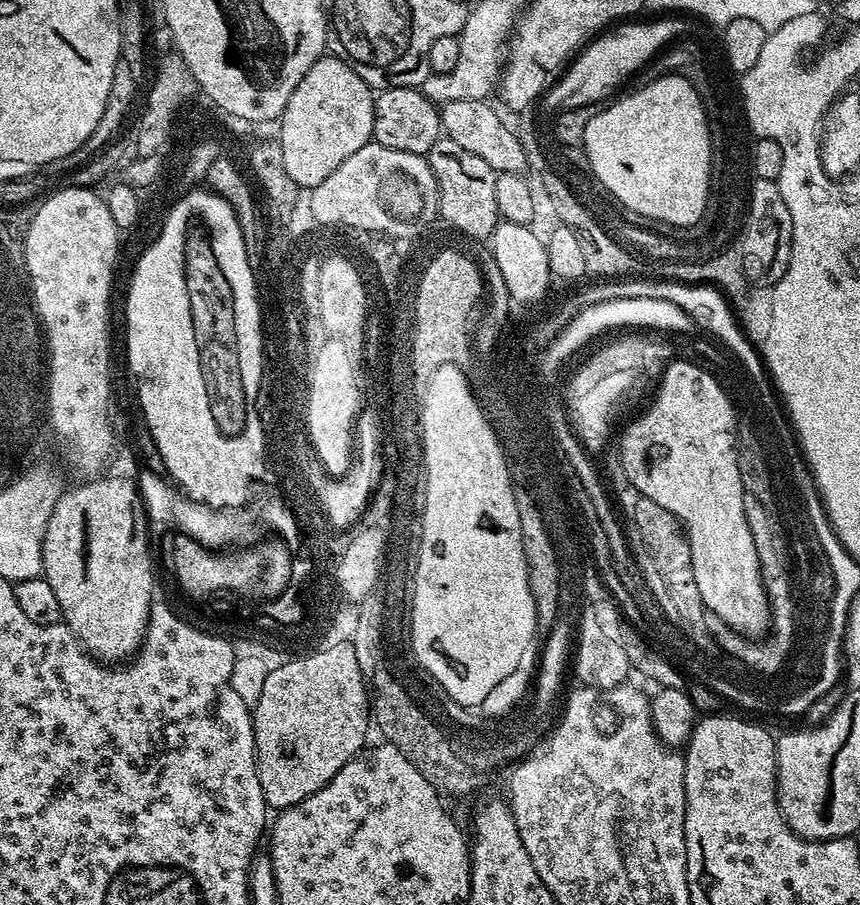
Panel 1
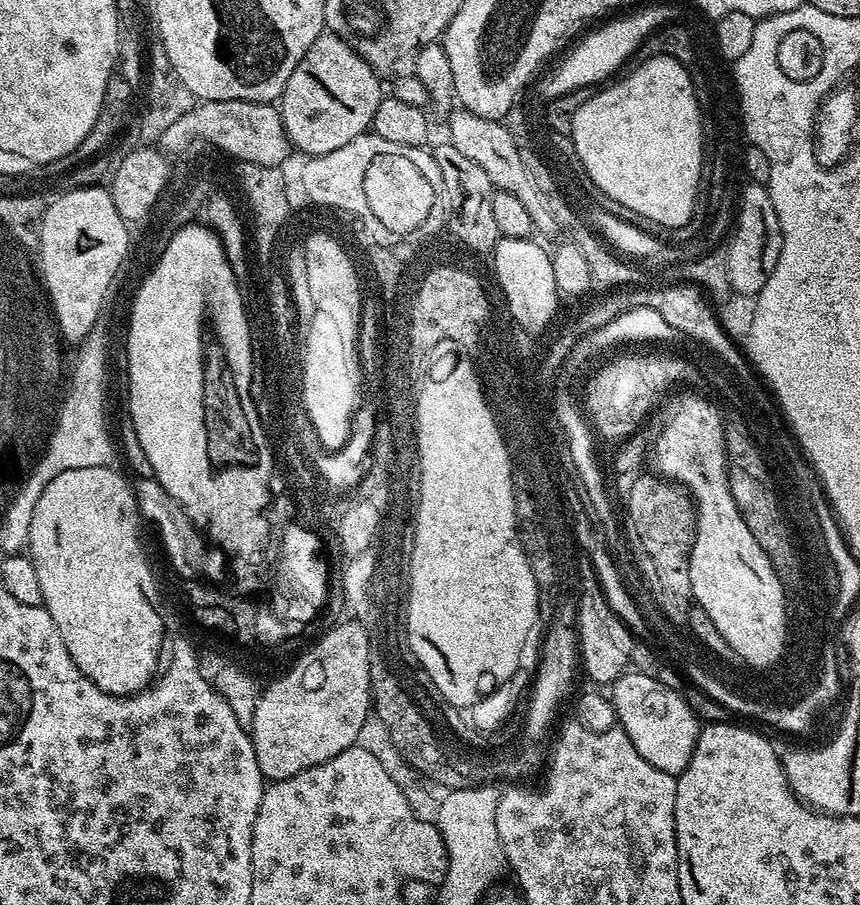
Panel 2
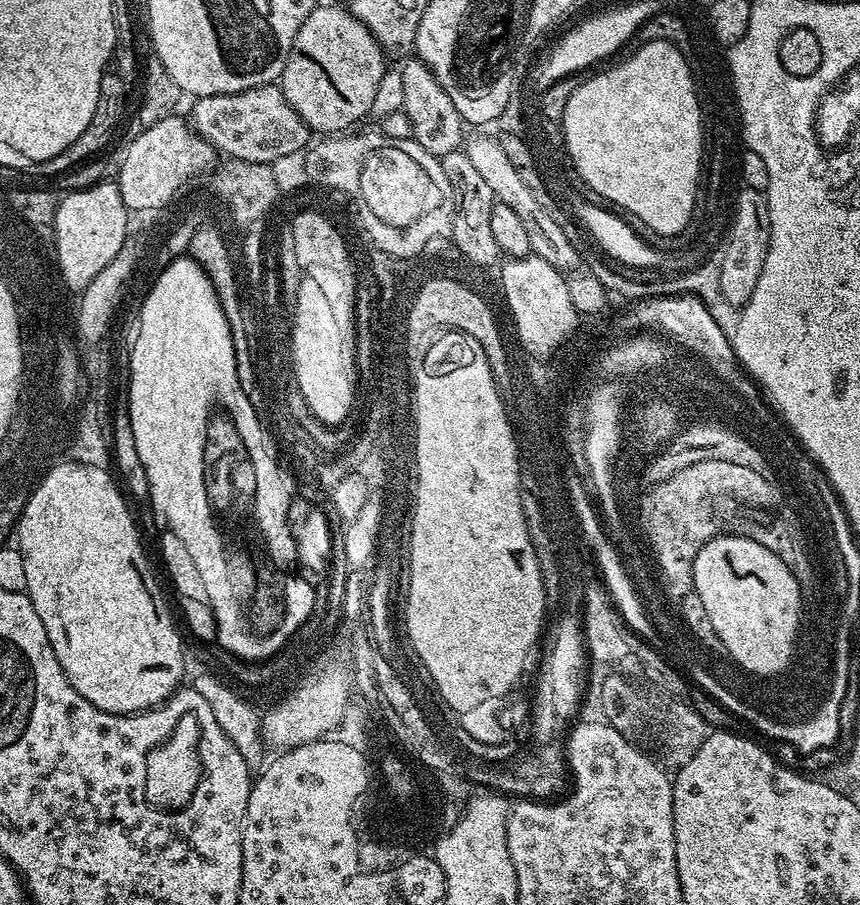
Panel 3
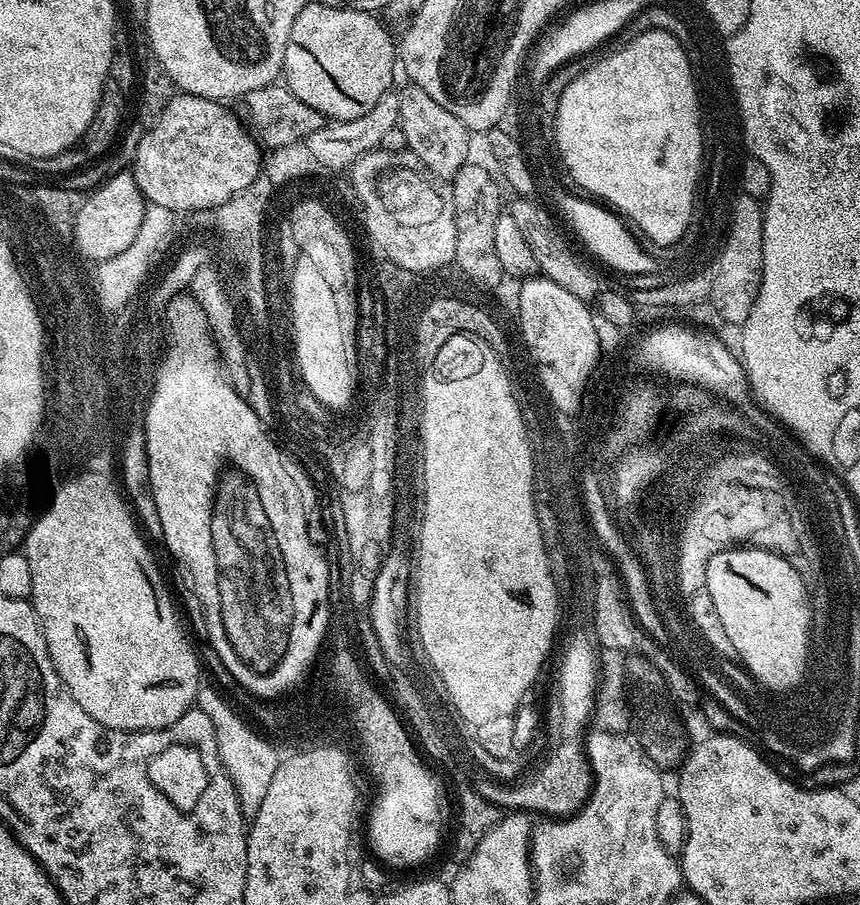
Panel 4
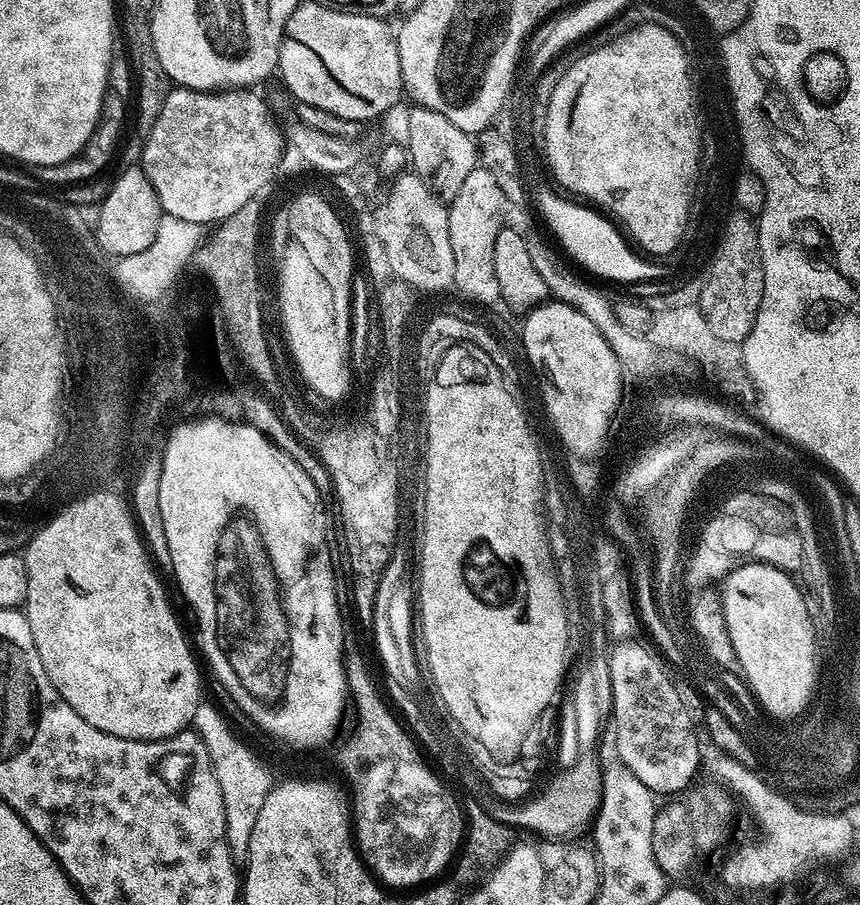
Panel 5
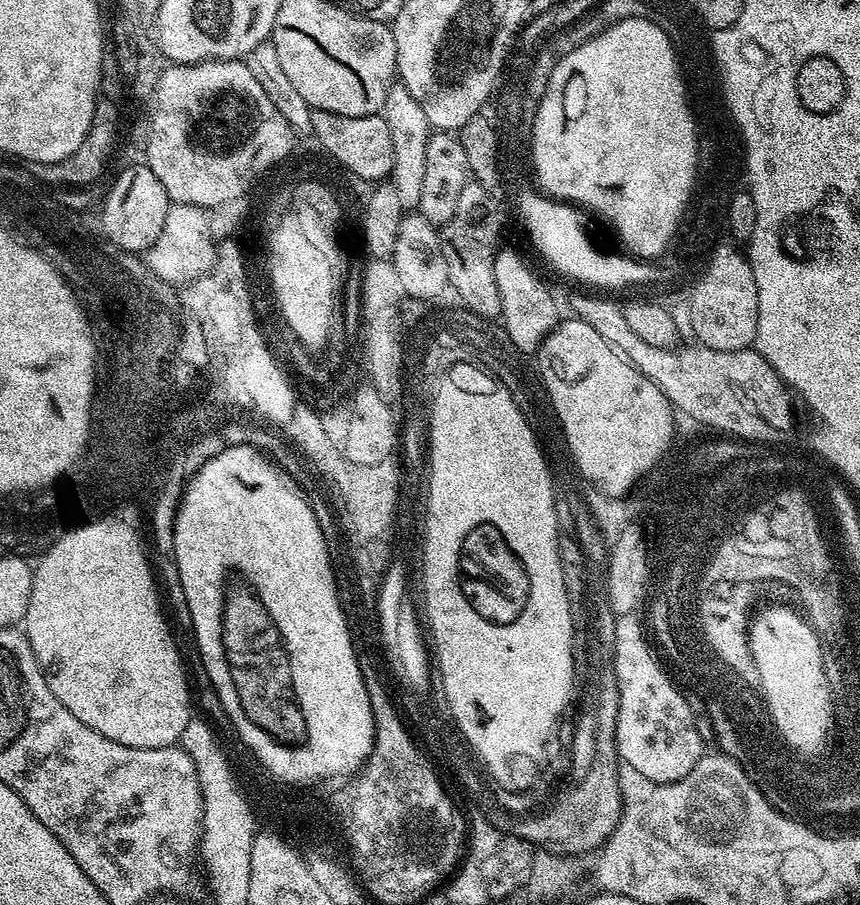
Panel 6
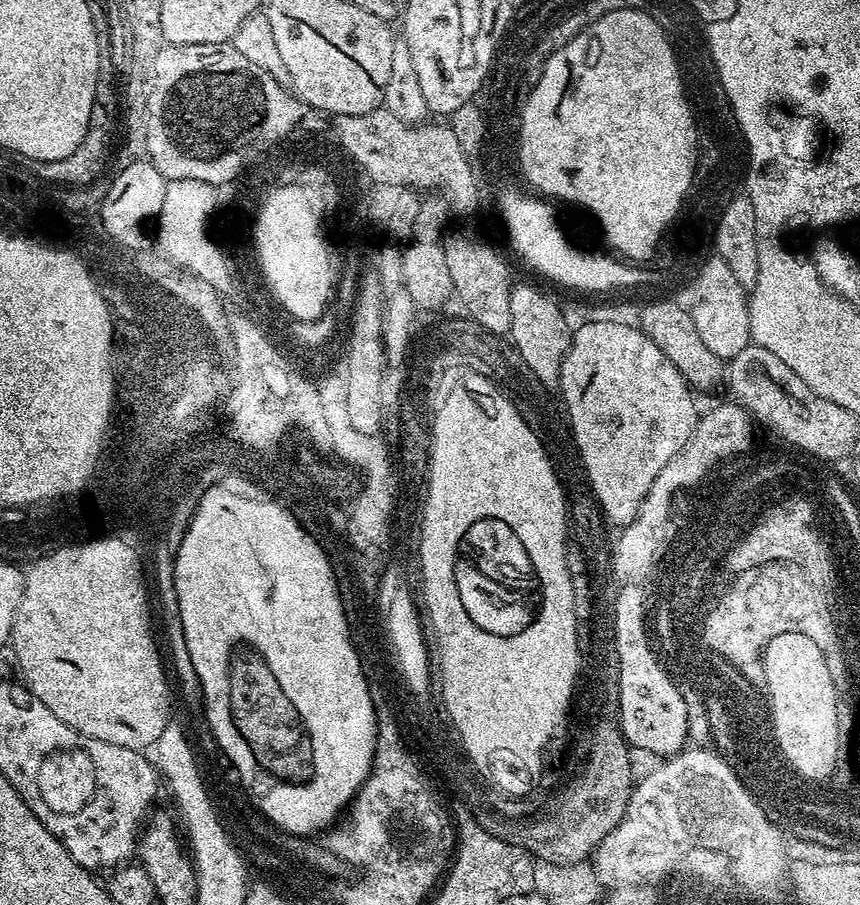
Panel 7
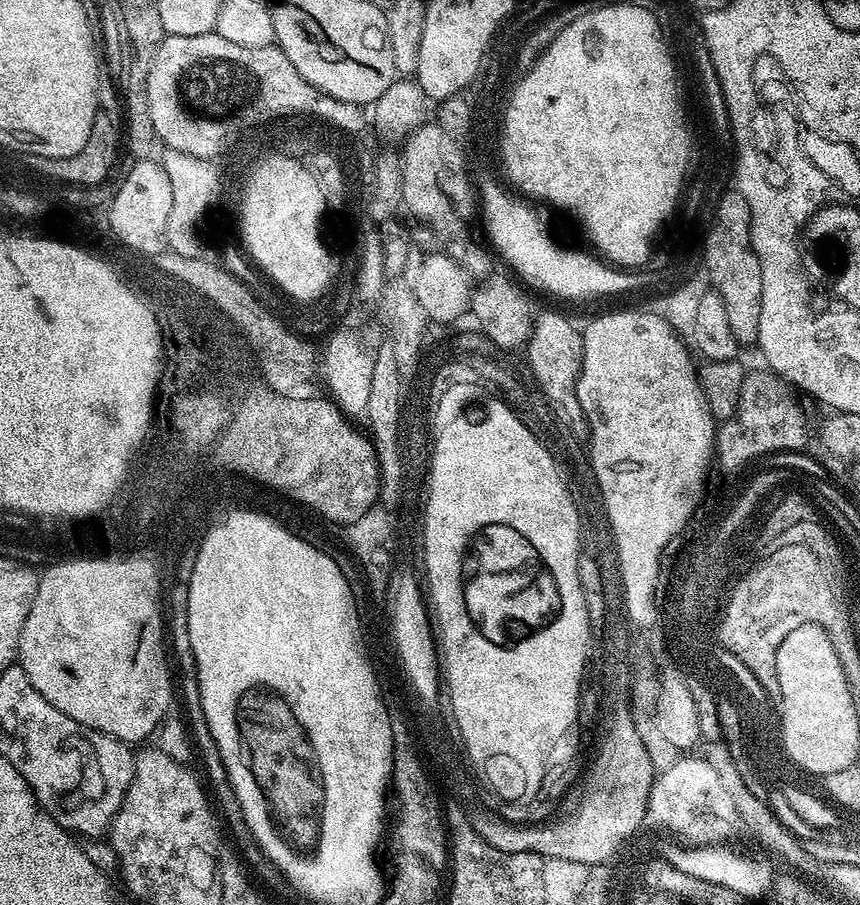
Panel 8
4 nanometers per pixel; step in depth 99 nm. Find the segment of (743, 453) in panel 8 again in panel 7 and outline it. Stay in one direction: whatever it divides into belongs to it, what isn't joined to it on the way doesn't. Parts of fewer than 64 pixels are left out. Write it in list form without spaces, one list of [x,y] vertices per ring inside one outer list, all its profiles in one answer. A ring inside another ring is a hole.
[[[727,403],[716,405],[697,419],[696,426],[690,438],[686,440],[686,444],[670,458],[669,462],[666,462],[661,473],[654,478],[654,483],[646,494],[648,500],[662,500],[674,506],[677,492],[695,489],[701,483],[700,476],[703,476],[708,469],[719,466],[725,460],[733,459],[749,449],[756,436],[752,428],[754,422],[739,404]]]

